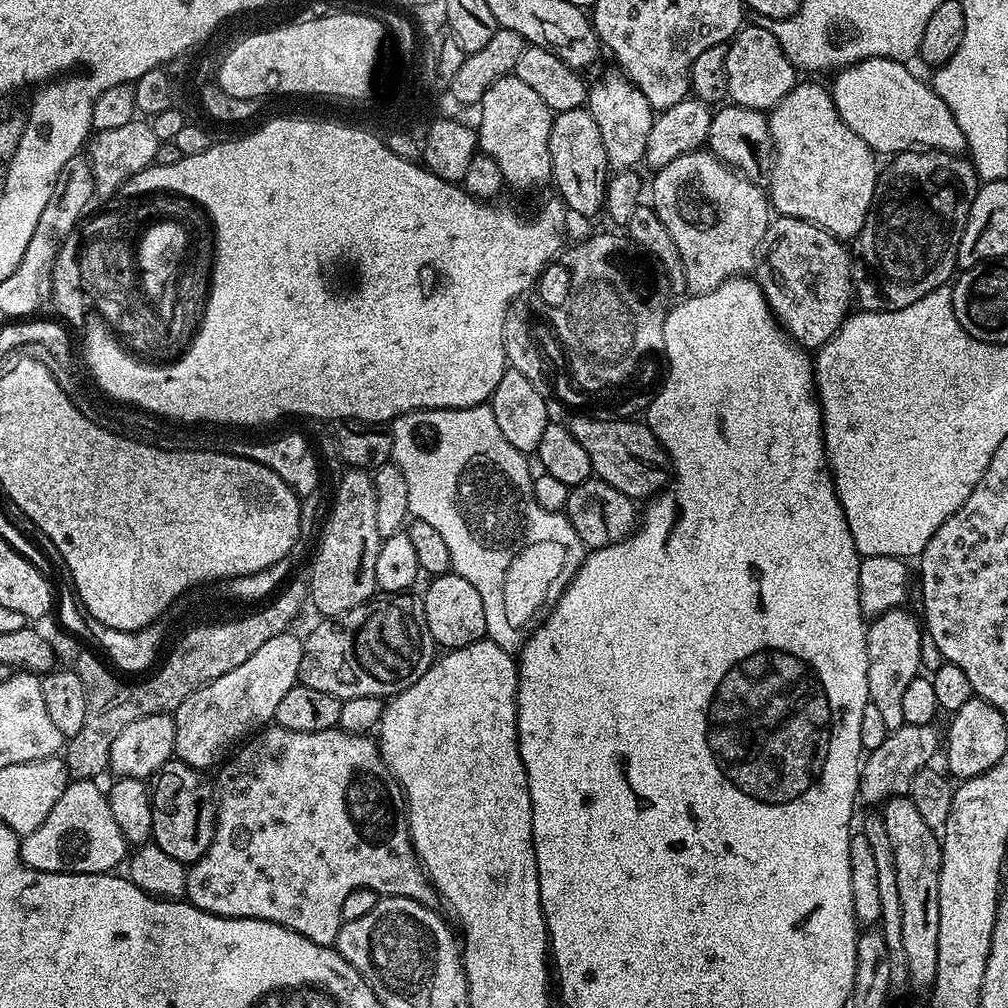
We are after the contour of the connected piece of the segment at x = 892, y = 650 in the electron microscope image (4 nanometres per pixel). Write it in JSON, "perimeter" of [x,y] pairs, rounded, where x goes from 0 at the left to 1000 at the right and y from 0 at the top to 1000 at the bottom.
{"perimeter":[[[896,602],[885,603],[882,607],[868,612],[860,620],[859,649],[859,681],[861,682],[861,697],[867,699],[878,714],[882,726],[891,724],[898,718],[895,712],[895,691],[899,681],[907,677],[909,671],[914,670],[913,646],[916,645],[918,636],[915,634],[915,619],[903,608],[897,607]]]}

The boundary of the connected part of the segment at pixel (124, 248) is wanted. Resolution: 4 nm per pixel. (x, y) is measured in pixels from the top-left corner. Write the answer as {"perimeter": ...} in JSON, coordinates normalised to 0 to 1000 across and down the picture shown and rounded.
{"perimeter":[[[152,192],[146,196],[136,197],[134,200],[127,200],[124,206],[119,206],[116,210],[103,210],[100,214],[95,214],[87,222],[87,239],[82,239],[79,251],[79,271],[82,276],[82,289],[86,297],[89,296],[95,301],[95,306],[99,309],[98,316],[106,321],[116,334],[136,354],[148,355],[151,357],[167,357],[178,355],[187,348],[187,343],[190,339],[190,334],[194,332],[198,318],[201,316],[202,304],[206,301],[208,289],[208,275],[210,263],[212,261],[212,230],[208,225],[208,219],[201,209],[189,198],[183,194],[174,192]]]}

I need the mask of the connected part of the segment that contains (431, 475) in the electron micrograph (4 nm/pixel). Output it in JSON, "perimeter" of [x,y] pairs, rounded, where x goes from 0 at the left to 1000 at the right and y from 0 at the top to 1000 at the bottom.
{"perimeter":[[[475,401],[469,405],[425,405],[425,417],[395,419],[392,416],[388,418],[387,428],[389,430],[389,456],[399,466],[399,474],[403,474],[406,509],[412,515],[431,522],[431,526],[435,526],[436,532],[442,534],[442,543],[446,546],[448,566],[454,568],[458,573],[462,573],[462,577],[467,577],[470,580],[470,585],[474,585],[474,590],[478,593],[478,601],[480,601],[482,608],[483,634],[498,641],[498,645],[509,649],[515,648],[526,627],[524,618],[532,610],[535,612],[541,606],[545,596],[555,595],[557,587],[571,572],[575,559],[579,557],[581,545],[573,534],[569,522],[565,522],[563,513],[560,511],[559,507],[547,508],[546,505],[539,504],[532,497],[532,488],[528,485],[528,468],[524,465],[525,453],[510,442],[506,442],[506,438],[502,438],[502,434],[498,431],[498,427],[494,427],[494,419],[490,416],[490,411],[484,401]]]}

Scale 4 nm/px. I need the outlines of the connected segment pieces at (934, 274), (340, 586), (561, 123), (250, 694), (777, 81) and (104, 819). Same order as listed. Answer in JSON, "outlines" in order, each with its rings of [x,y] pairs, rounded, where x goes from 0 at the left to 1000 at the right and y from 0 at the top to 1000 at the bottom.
{"outlines":[[[[906,149],[888,152],[882,159],[885,160],[878,167],[876,164],[870,174],[867,196],[859,212],[859,220],[843,246],[847,298],[858,310],[895,308],[919,296],[919,292],[928,286],[938,285],[945,277],[949,269],[950,240],[960,219],[966,192],[974,182],[966,164],[952,153]]],[[[345,464],[342,469],[333,484],[333,493],[327,496],[329,517],[319,521],[321,529],[310,556],[310,572],[304,575],[308,599],[321,613],[342,611],[375,587],[373,563],[379,534],[375,530],[375,517],[371,515],[373,491],[369,473],[359,464]]],[[[582,106],[553,111],[549,114],[546,125],[546,161],[548,162],[548,179],[554,189],[555,197],[568,211],[575,214],[587,214],[599,205],[599,193],[603,185],[605,168],[601,157],[601,145],[597,145],[597,132],[593,129],[593,121],[584,113]]],[[[287,625],[272,629],[272,633],[252,645],[252,649],[248,649],[240,661],[200,681],[188,688],[185,696],[176,700],[173,707],[174,753],[189,762],[213,763],[239,735],[249,731],[273,711],[276,696],[280,696],[284,685],[291,683],[298,674],[302,636],[297,630],[294,632],[292,627]]],[[[745,22],[739,23],[726,37],[720,54],[720,81],[722,99],[738,107],[765,109],[792,82],[792,69],[780,58],[772,38],[768,38],[765,27],[753,28]]],[[[94,773],[68,775],[42,818],[21,832],[20,850],[28,861],[44,866],[97,867],[110,866],[122,853],[124,856],[129,838],[109,808],[104,783],[95,778]]]]}

